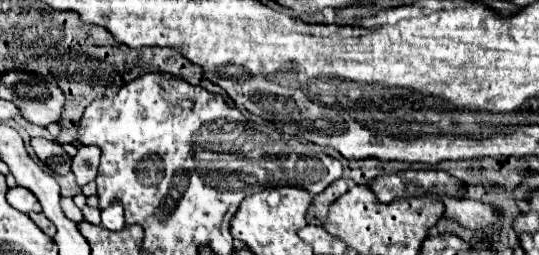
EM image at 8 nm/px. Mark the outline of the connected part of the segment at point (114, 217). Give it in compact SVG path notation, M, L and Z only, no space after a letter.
M112 204L102 210L102 226L108 230L122 230L124 228L124 210L118 204Z

